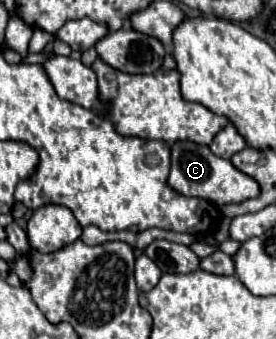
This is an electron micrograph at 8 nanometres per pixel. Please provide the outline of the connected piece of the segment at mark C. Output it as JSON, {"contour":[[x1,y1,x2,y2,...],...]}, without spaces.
{"contour":[[178,141,172,145,172,169,168,185,184,197,202,197,216,205,242,203,260,195,260,185,250,175,238,171,228,159,216,157,206,145,196,145,192,141]]}

